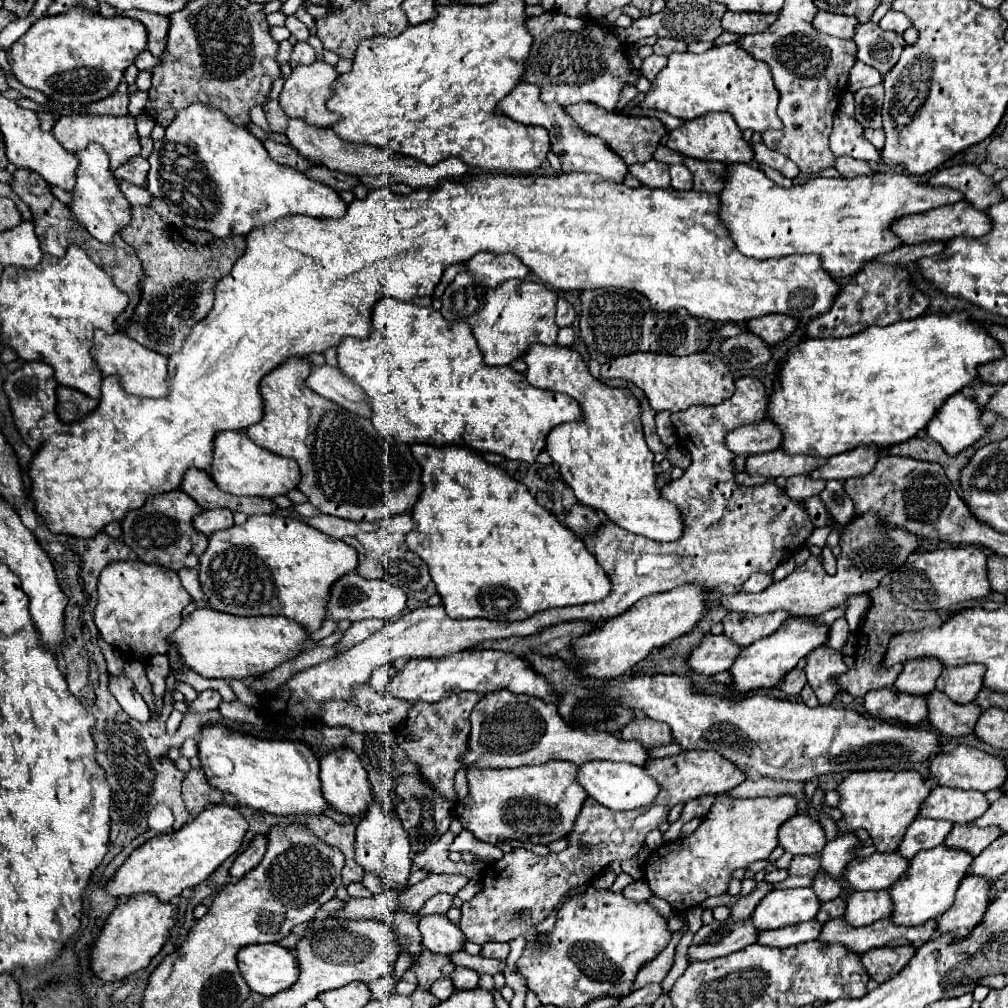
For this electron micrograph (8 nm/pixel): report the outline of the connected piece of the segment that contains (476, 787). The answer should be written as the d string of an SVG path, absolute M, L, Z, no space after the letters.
M564 760L504 770L468 768L466 776L468 796L456 802L454 814L462 822L464 830L490 844L506 840L548 844L552 840L560 840L572 830L576 814L588 796L576 782L576 764Z

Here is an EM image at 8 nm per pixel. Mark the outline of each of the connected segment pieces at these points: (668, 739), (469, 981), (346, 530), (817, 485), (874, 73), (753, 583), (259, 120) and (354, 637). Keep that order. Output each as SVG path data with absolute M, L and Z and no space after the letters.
M642 718L642 720L632 720L622 732L620 738L624 740L638 740L644 748L658 748L672 744L672 732L670 726L664 722L656 722L652 718Z
M456 968L452 974L450 974L450 980L454 982L454 988L456 990L474 990L478 988L478 972L474 970L468 970L468 968Z
M312 516L306 520L312 528L332 536L332 538L344 538L344 536L356 536L358 532L362 532L362 524L352 522L352 520L344 520L344 518L336 518L336 516Z
M792 476L788 478L784 492L794 502L804 502L812 496L818 496L824 490L824 486L826 486L824 480L812 480L808 476Z
M856 62L850 70L850 78L848 78L848 90L850 92L858 92L864 86L874 86L874 84L882 84L882 74L878 74L878 70L874 70L868 64Z
M756 572L756 574L752 574L752 578L748 578L748 582L744 582L742 590L744 592L758 592L758 590L764 590L768 584L772 584L772 574Z
M255 106L251 109L250 119L254 124L260 126L268 136L271 135L269 125L261 106Z
M360 620L360 622L354 622L354 624L346 630L346 634L344 634L344 638L340 640L340 644L342 644L344 648L352 648L352 646L356 646L358 642L364 642L366 638L370 638L370 636L372 636L374 632L378 632L384 624L386 624L384 620Z

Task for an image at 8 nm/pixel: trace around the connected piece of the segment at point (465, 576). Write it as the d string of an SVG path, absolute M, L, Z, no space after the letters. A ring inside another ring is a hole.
M414 444L412 446L412 456L420 464L420 468L422 468L422 476L420 476L422 492L420 492L416 504L412 506L412 518L414 518L416 530L412 530L412 532L406 534L406 544L408 544L408 548L414 554L418 554L428 564L432 582L436 584L436 592L440 594L442 604L446 608L446 614L450 618L488 618L488 620L512 620L514 622L514 620L530 618L532 614L536 614L540 610L596 602L596 600L602 600L604 596L610 594L610 590L612 590L610 588L610 580L602 572L602 568L598 568L596 558L586 550L584 542L576 534L572 534L572 530L568 530L564 524L560 524L554 514L550 514L546 508L540 508L540 504L528 492L528 488L522 482L514 480L506 470L502 470L500 466L494 466L494 464L486 462L480 452L476 452L476 450L468 448L468 446Z

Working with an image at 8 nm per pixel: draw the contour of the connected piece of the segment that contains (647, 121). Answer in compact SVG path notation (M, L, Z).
M580 102L580 104L570 104L564 108L564 112L586 132L592 136L602 138L608 148L612 152L616 152L628 166L636 164L636 162L648 162L656 150L656 146L660 144L660 138L668 132L664 128L664 124L658 118L638 118L638 116L626 116L622 112L608 112L608 110L600 110L598 106L592 106L588 102Z

